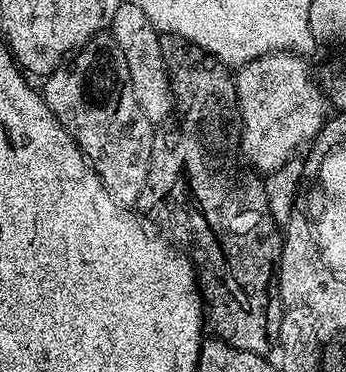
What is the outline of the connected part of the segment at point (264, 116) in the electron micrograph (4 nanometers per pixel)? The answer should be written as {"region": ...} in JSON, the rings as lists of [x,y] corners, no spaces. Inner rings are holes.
{"region":[[[277,50],[274,54],[265,54],[246,63],[237,71],[234,87],[238,97],[238,113],[244,123],[244,133],[240,138],[240,154],[243,159],[246,157],[255,166],[251,166],[255,171],[269,172],[289,162],[302,152],[298,150],[305,151],[313,143],[314,137],[322,131],[322,125],[326,123],[328,99],[323,94],[315,75],[314,78],[310,75],[310,66],[306,62],[309,61],[301,54]]]}

